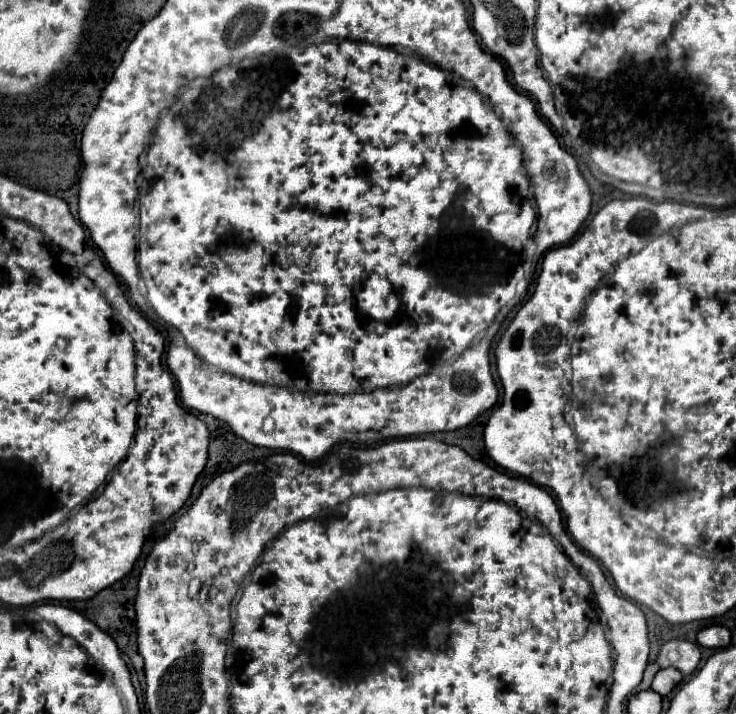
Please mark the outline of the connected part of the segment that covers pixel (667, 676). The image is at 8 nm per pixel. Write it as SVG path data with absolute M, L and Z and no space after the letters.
M666 667L666 669L660 669L660 671L656 673L656 677L654 677L654 681L652 681L652 689L664 697L664 695L668 695L680 681L682 681L682 673L680 673L678 669L674 669L674 667Z

